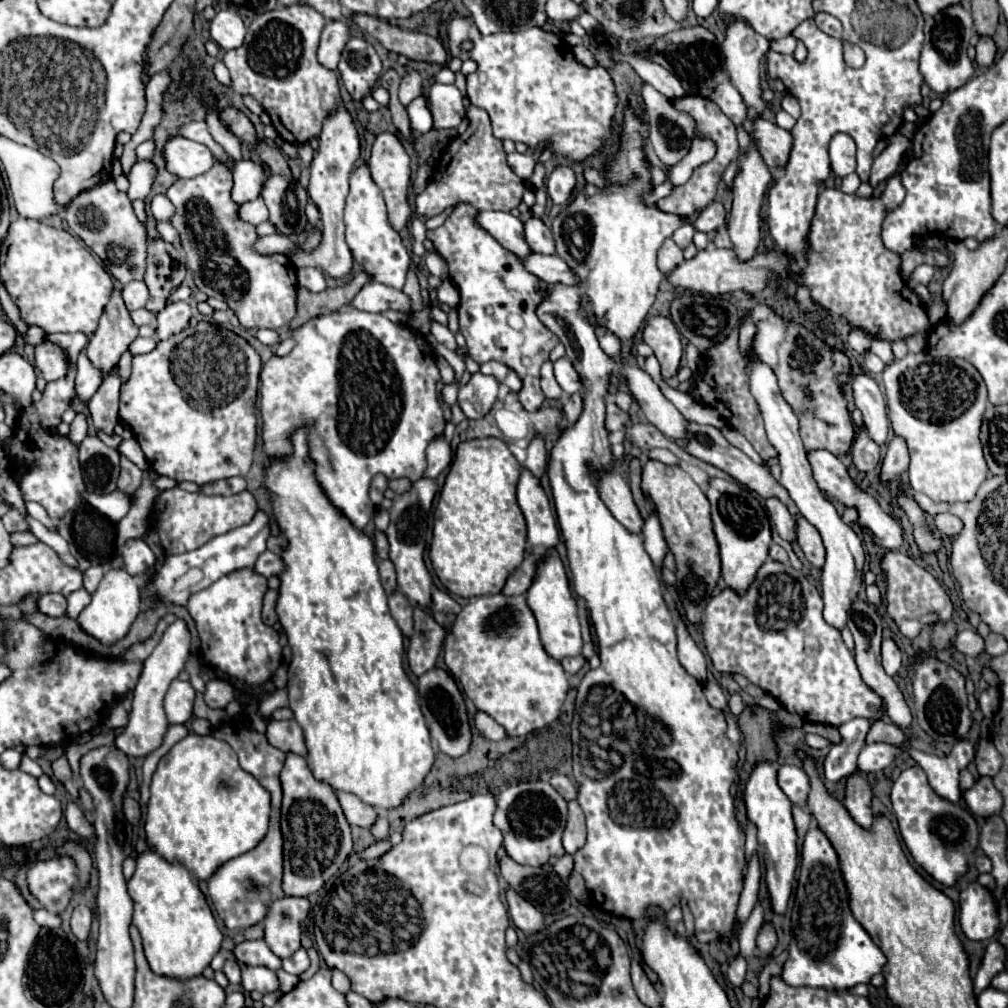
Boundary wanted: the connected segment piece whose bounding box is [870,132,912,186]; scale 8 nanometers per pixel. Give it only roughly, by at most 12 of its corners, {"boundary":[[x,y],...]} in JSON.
{"boundary":[[900,132],[874,158],[870,184],[892,176],[912,146]]}

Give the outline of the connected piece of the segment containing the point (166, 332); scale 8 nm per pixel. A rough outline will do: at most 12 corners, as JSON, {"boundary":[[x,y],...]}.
{"boundary":[[170,302],[158,314],[160,340],[184,330],[192,318],[188,302]]}

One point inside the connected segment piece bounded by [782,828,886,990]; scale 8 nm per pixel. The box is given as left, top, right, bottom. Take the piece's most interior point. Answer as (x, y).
(830, 950)

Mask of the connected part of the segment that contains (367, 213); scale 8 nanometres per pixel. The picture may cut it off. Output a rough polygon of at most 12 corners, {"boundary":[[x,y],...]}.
{"boundary":[[368,164],[350,176],[344,224],[354,260],[402,290],[410,256]]}

